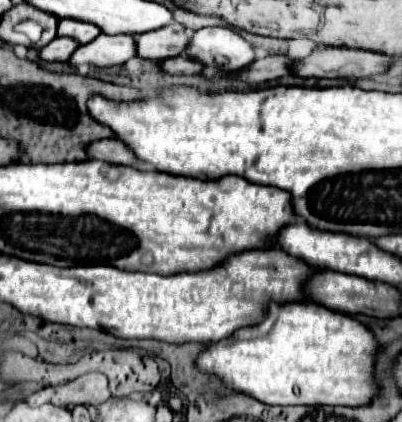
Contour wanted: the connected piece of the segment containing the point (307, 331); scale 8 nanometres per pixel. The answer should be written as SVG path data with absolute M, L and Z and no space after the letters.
M268 302L264 316L254 326L238 328L222 342L210 342L196 356L196 368L214 374L232 392L242 392L264 404L330 404L330 406L362 406L374 398L376 384L372 378L376 340L358 320L326 310L316 302Z

